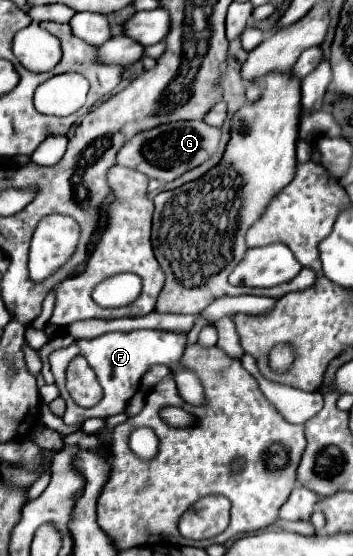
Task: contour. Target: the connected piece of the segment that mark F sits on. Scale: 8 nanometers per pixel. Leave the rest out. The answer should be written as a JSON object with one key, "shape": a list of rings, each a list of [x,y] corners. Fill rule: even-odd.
{"shape":[[[132,330],[132,332],[108,332],[108,334],[102,334],[92,340],[76,340],[76,342],[72,342],[72,346],[56,350],[50,356],[50,366],[52,366],[52,374],[56,378],[60,396],[66,400],[66,414],[62,417],[64,424],[68,426],[81,425],[88,418],[106,418],[112,414],[120,414],[128,406],[134,392],[138,390],[142,374],[152,364],[164,364],[168,368],[176,368],[180,356],[184,352],[184,344],[186,344],[186,336],[182,336],[182,334],[160,334],[160,330]],[[76,356],[84,356],[88,360],[90,368],[94,370],[94,374],[104,390],[104,398],[92,408],[76,406],[76,402],[70,398],[66,384],[64,384],[66,368]]]}

